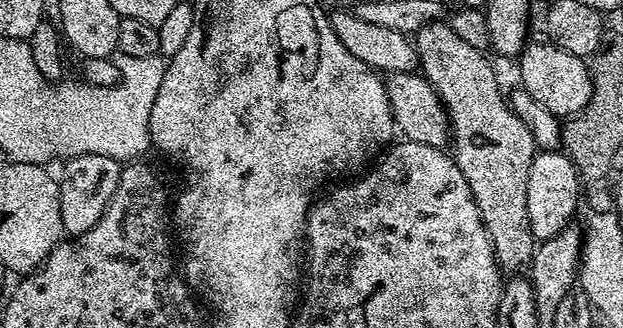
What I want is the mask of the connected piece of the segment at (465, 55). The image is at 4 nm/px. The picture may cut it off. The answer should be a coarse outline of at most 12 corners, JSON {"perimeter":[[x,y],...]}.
{"perimeter":[[449,22],[416,32],[452,158],[499,268],[518,273],[532,133],[494,67]]}

